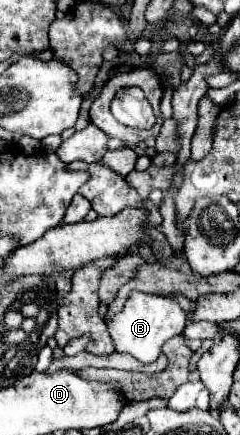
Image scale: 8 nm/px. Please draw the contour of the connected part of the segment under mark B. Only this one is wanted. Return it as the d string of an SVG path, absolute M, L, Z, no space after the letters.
M132 291L124 309L112 319L112 323L108 323L108 331L116 345L116 351L130 353L138 361L152 363L158 359L162 345L170 337L176 337L184 331L186 319L188 319L188 315L176 299L150 295L150 293L142 293L142 291Z

